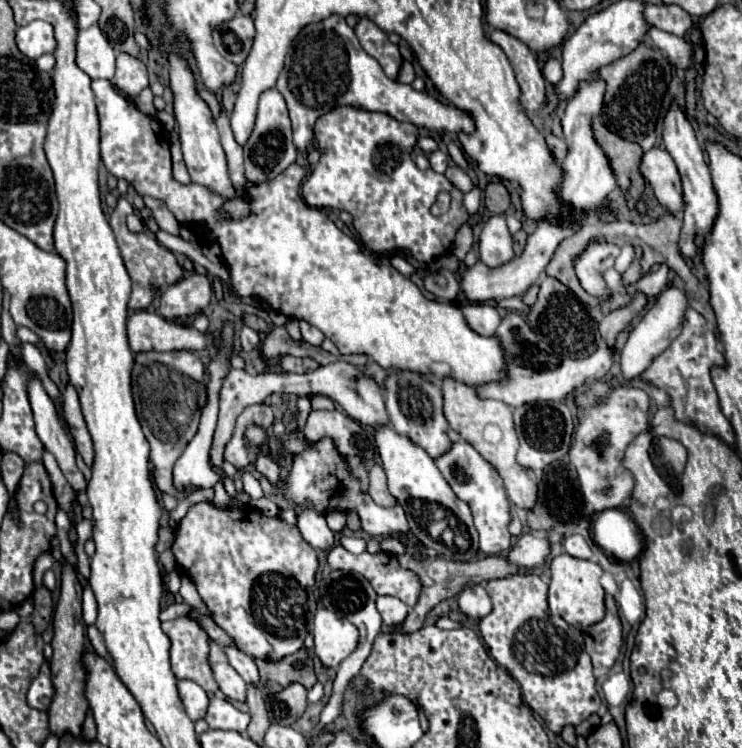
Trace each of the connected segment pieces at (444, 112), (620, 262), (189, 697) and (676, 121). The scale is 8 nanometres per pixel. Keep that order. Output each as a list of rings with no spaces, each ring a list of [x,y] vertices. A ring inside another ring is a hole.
[[[338,14],[318,22],[308,24],[302,32],[294,38],[284,70],[278,78],[276,88],[284,94],[292,130],[294,130],[294,146],[300,152],[306,152],[312,136],[314,136],[314,122],[318,116],[326,114],[334,106],[360,106],[372,112],[386,112],[400,122],[412,122],[418,128],[428,128],[434,132],[472,132],[474,120],[460,112],[450,104],[442,104],[428,96],[426,92],[414,90],[410,84],[402,84],[390,80],[378,60],[368,56],[354,30],[346,24],[346,20]]]
[[[624,244],[622,246],[622,252],[620,252],[620,256],[616,258],[616,270],[618,272],[624,272],[630,264],[632,264],[632,260],[636,258],[636,252],[634,252],[634,246],[630,246],[630,244]]]
[[[178,680],[178,692],[180,692],[186,714],[194,722],[202,720],[204,714],[206,714],[206,708],[208,708],[208,696],[202,690],[202,686],[198,686],[192,680]]]
[[[674,104],[672,110],[666,114],[664,120],[664,132],[662,132],[662,142],[672,160],[678,166],[678,172],[682,176],[684,184],[684,218],[682,218],[682,234],[680,234],[680,250],[684,256],[694,256],[698,252],[698,238],[708,236],[710,228],[714,226],[714,216],[718,216],[718,196],[714,192],[710,168],[706,164],[706,158],[702,154],[702,148],[694,136],[694,130],[686,118],[686,114]]]

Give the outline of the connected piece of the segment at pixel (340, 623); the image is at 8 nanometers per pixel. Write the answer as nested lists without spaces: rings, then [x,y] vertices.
[[[326,608],[316,612],[312,634],[314,650],[328,668],[338,668],[340,662],[348,658],[358,644],[358,628]]]

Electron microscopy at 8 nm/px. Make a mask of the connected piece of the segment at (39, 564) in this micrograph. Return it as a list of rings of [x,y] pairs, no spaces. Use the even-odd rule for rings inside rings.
[[[42,552],[42,556],[38,556],[38,560],[34,562],[34,584],[36,584],[36,588],[42,586],[42,576],[52,566],[52,562],[54,562],[54,558],[50,552]]]

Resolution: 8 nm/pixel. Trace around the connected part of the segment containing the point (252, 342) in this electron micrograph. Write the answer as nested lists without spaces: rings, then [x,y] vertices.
[[[248,326],[242,328],[240,340],[242,340],[242,350],[244,350],[244,352],[252,352],[254,348],[260,346],[260,336],[258,336],[258,332],[252,330],[252,328],[248,328]]]

